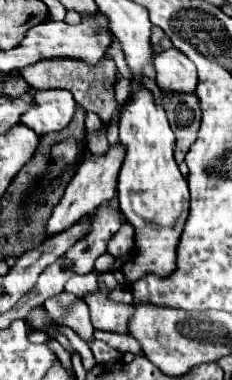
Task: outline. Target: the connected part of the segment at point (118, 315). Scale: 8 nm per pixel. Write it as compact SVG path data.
M99 283L97 293L85 295L85 303L91 311L91 323L95 329L111 331L111 333L127 333L127 323L131 319L131 305L111 303L107 299L109 289Z

